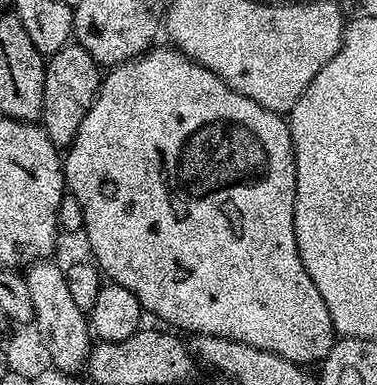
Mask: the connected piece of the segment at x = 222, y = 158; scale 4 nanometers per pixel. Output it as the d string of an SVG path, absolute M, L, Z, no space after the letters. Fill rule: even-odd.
M165 47L166 49L151 48L150 52L143 53L141 57L133 57L131 61L125 61L122 65L113 66L103 76L102 83L98 87L98 94L92 103L92 107L88 111L88 115L84 115L84 123L80 123L80 131L76 131L76 139L71 143L64 153L64 172L66 175L66 187L69 196L75 197L80 203L82 214L84 215L84 238L90 244L89 256L96 262L99 270L113 284L120 287L128 287L128 291L132 291L132 295L136 295L136 299L141 303L143 310L147 314L155 313L162 321L167 321L175 330L187 329L190 335L201 335L203 337L223 337L224 339L232 339L244 343L248 347L256 347L260 351L268 351L272 355L280 355L284 359L288 359L292 363L303 367L313 366L320 363L328 355L328 351L332 348L336 340L334 332L334 324L332 323L332 315L328 315L328 307L324 303L324 299L320 299L320 291L316 291L316 283L312 283L312 279L308 279L308 271L304 271L304 263L300 259L300 251L296 243L296 231L294 230L294 196L296 195L296 163L294 162L294 144L290 138L290 126L279 114L268 111L264 107L260 107L260 103L256 103L252 99L248 99L244 95L240 95L232 87L228 87L228 83L224 83L224 79L217 77L212 71L208 71L200 63L196 63L191 57L185 57L179 49L173 47Z

